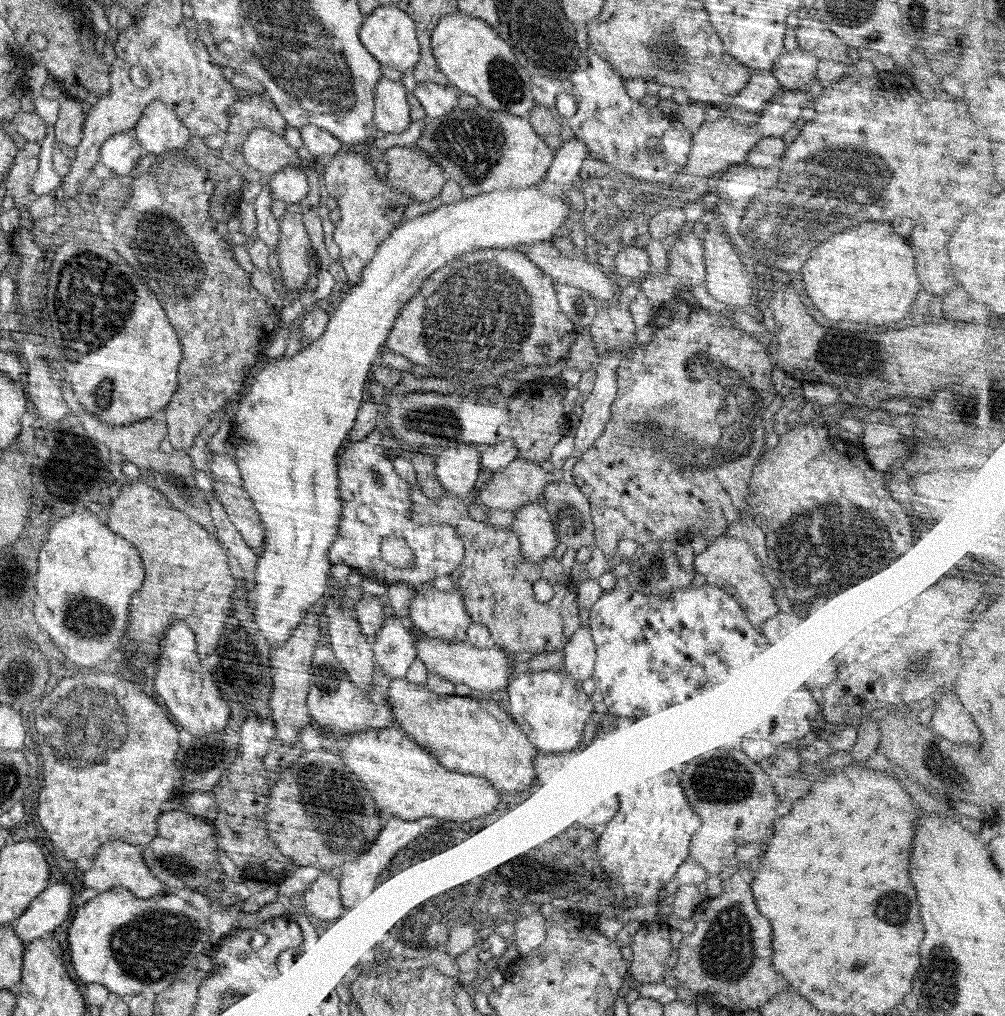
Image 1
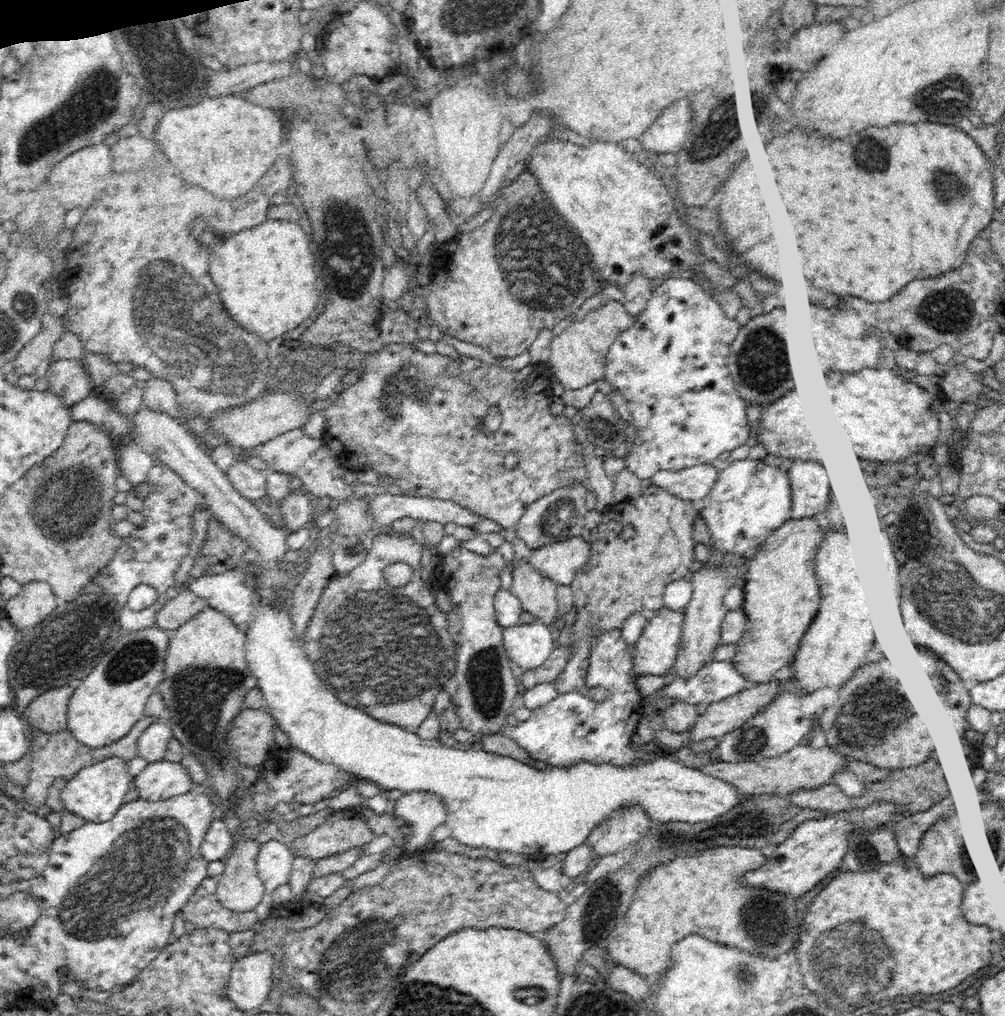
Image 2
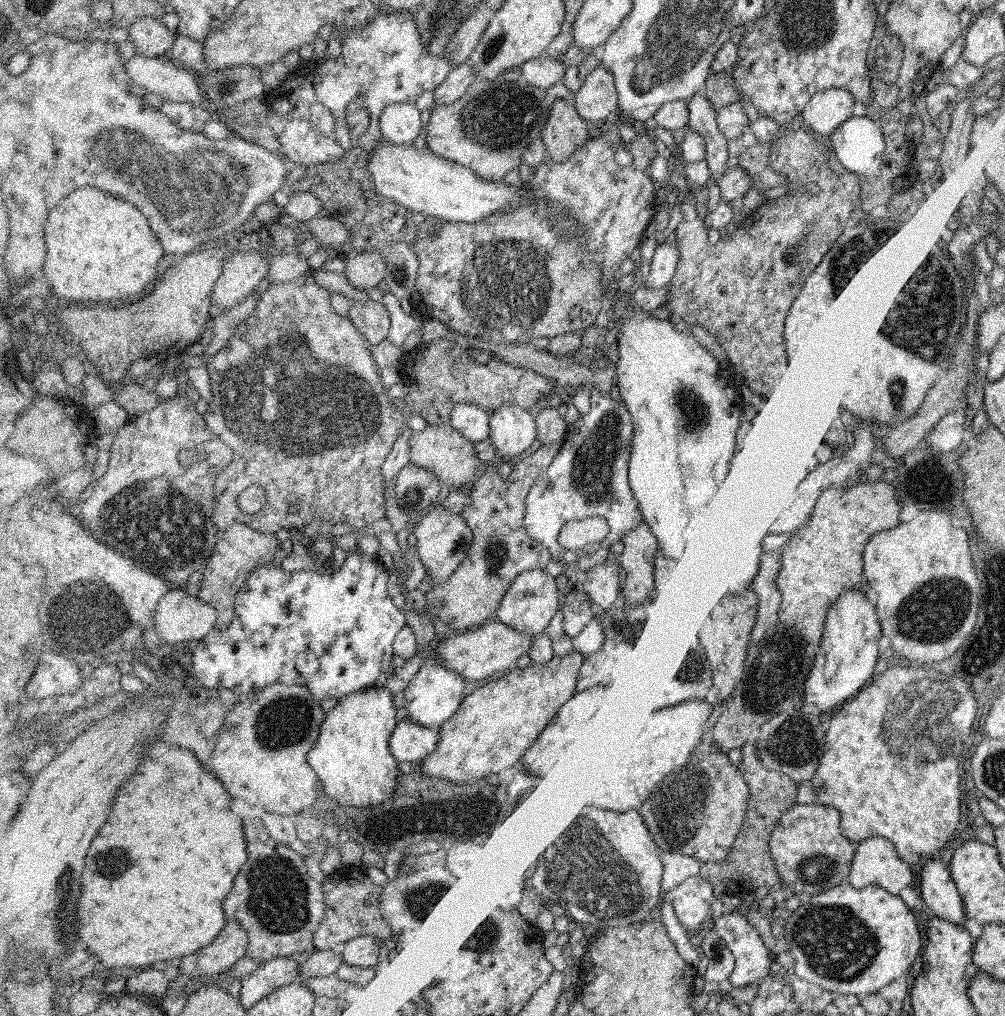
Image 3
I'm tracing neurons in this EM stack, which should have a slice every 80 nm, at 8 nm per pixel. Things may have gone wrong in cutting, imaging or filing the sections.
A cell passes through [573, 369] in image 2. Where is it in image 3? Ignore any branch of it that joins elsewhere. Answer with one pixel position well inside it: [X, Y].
[241, 549]

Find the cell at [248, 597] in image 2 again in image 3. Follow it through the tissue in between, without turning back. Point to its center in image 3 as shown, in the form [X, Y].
[401, 124]

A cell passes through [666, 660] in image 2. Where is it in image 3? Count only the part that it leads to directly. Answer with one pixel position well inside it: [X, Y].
[529, 602]

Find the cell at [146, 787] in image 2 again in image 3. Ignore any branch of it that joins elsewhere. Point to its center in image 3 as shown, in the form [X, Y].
[596, 99]

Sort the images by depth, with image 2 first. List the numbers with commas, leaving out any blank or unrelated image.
2, 1, 3

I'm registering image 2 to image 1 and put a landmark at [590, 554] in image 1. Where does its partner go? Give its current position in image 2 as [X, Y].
[588, 491]

